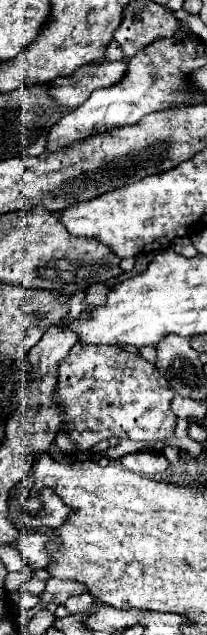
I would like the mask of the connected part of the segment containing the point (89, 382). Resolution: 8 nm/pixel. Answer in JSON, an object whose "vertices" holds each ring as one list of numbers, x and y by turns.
{"vertices":[[76,343,68,353,68,357,58,365,56,403,62,405,62,415,64,415,62,429,70,433,72,441,80,451,88,451,92,445,110,437,132,439,132,441,154,441,154,443,170,439,176,429,176,415,170,409,172,397,174,393,170,391,170,385,154,365,150,365,140,355,120,347]]}

